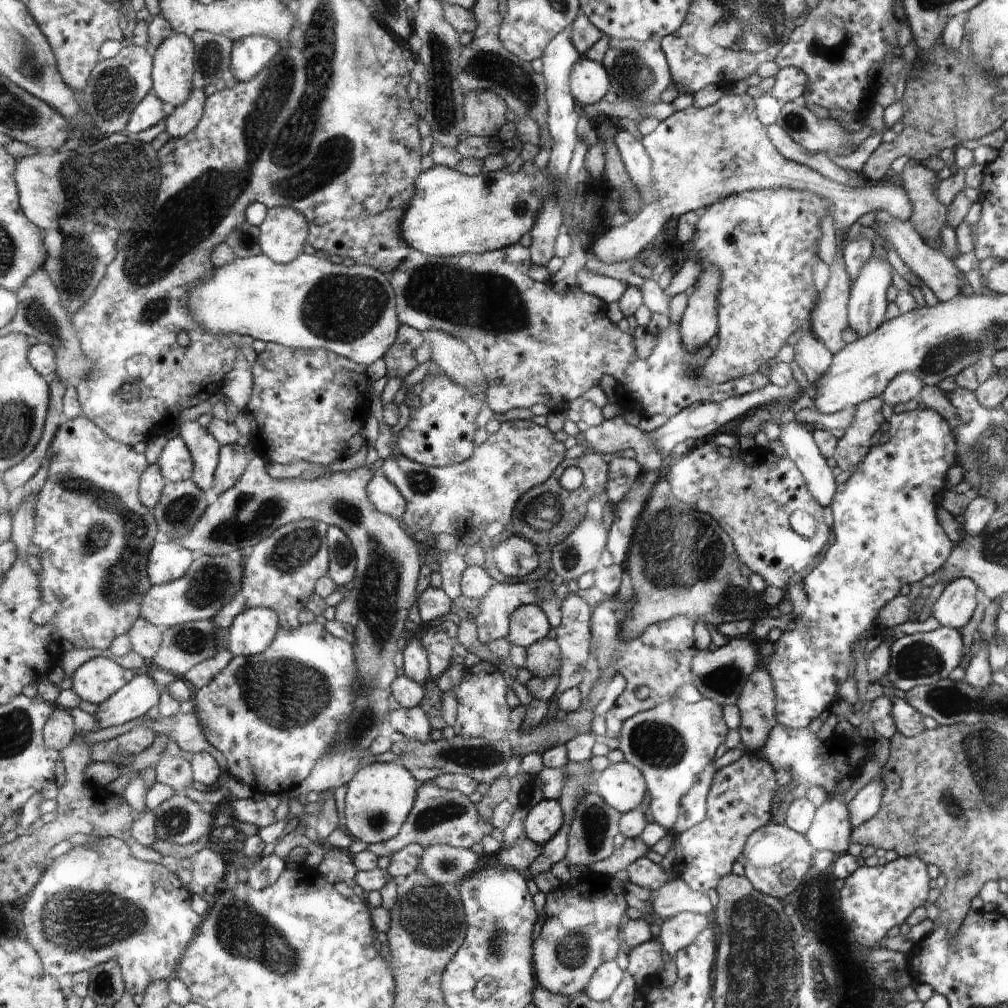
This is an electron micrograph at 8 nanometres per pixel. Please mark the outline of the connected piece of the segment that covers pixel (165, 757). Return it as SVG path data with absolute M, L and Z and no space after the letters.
M164 750L161 754L157 767L157 779L160 783L172 787L176 794L186 794L196 782L192 762L184 757L176 758L168 750Z

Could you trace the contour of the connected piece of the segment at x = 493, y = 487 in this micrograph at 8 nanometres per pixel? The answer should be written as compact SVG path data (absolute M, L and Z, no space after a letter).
M503 420L500 430L490 434L470 460L462 464L429 467L399 454L398 458L386 458L380 473L408 502L401 520L412 537L426 530L435 537L451 534L460 541L469 531L485 529L494 522L506 525L510 516L514 520L525 493L548 481L566 456L564 444L554 436L546 426L538 426L531 420Z

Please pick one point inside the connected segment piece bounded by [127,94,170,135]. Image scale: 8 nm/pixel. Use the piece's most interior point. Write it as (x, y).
(152, 111)

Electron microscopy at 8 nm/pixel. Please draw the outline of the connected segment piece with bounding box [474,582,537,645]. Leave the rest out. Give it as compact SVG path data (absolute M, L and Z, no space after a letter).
M497 583L480 600L480 614L474 619L478 641L489 645L501 638L507 639L509 624L518 608L537 602L537 583Z

